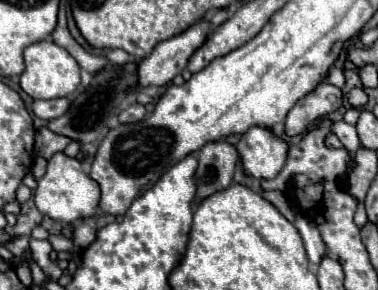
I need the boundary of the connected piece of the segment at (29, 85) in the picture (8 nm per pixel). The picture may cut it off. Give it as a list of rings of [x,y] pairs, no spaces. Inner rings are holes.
[[[42,40],[42,42],[28,46],[24,50],[24,64],[26,64],[26,70],[20,76],[20,86],[28,96],[32,96],[36,100],[68,96],[80,84],[80,66],[76,64],[76,60],[72,60],[72,56],[68,56],[68,52],[64,52],[64,48],[56,46],[50,40]]]

